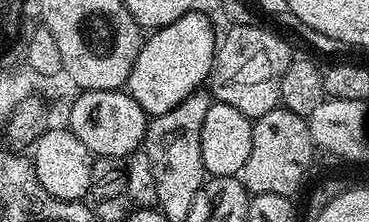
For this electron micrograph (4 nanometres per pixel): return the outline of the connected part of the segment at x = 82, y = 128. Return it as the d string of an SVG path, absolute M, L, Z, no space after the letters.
M123 89L85 90L73 98L66 126L94 156L124 160L141 149L149 121L149 115Z

